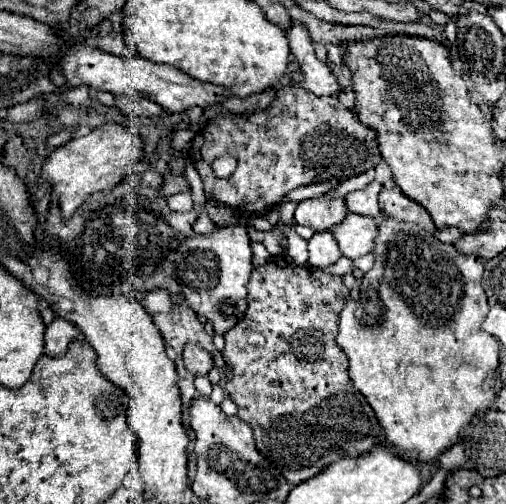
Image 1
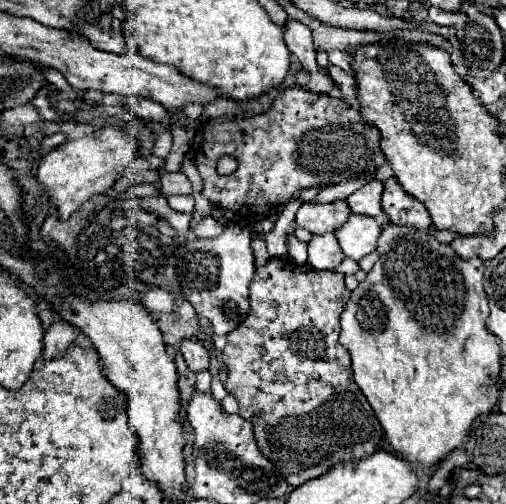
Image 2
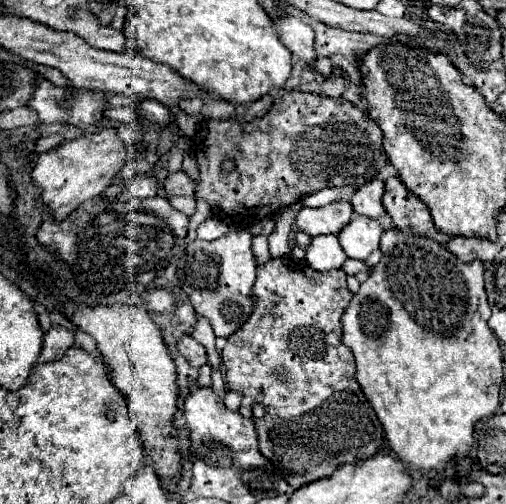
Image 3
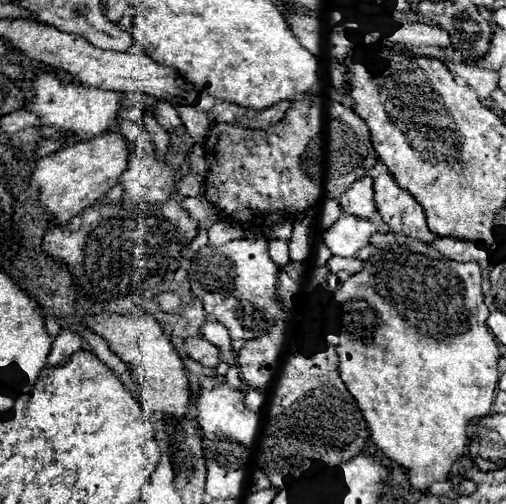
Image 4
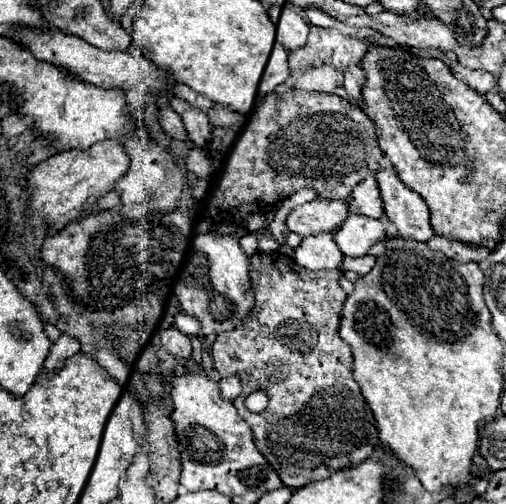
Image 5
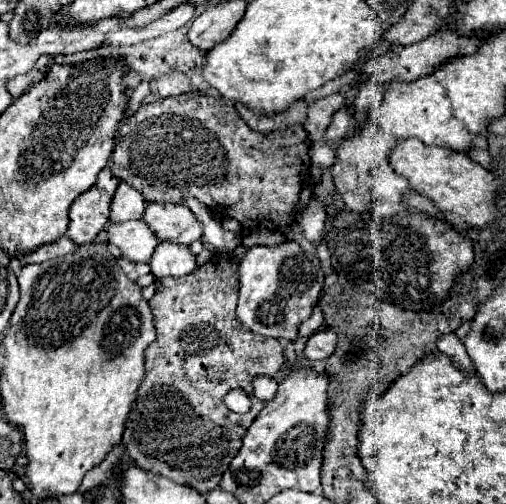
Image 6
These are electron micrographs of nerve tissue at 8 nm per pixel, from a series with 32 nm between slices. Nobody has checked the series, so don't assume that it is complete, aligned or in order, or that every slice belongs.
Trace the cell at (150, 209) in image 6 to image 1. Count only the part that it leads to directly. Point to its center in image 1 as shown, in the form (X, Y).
(321, 214)

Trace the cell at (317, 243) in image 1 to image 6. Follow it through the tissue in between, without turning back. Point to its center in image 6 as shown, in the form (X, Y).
(174, 260)

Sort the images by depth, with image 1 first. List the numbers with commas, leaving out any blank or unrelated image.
1, 2, 3, 4, 5, 6

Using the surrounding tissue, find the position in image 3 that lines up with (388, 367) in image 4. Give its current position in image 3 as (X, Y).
(401, 369)

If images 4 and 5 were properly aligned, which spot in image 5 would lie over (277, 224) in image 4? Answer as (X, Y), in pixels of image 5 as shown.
(247, 215)

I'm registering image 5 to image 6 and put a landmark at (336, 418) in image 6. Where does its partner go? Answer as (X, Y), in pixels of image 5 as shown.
(161, 415)

